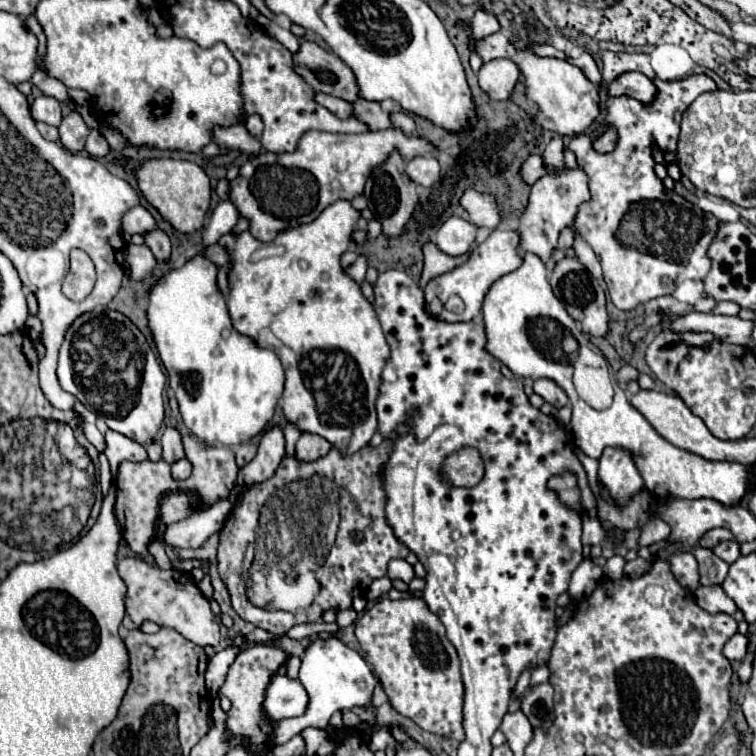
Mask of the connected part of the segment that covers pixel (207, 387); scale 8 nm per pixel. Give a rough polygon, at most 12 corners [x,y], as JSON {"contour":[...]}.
{"contour":[[195,254],[149,294],[183,424],[207,444],[261,434],[283,394]]}

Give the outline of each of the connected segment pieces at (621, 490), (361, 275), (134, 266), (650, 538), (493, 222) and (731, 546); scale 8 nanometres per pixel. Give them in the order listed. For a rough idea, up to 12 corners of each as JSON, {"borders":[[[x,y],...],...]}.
{"borders":[[[605,448],[599,480],[619,506],[643,488],[629,452]],[[360,255],[345,272],[357,283],[365,280],[368,264]],[[129,246],[131,280],[151,276],[157,260],[147,246]],[[658,517],[641,530],[639,546],[666,539],[670,526]],[[467,190],[461,206],[479,228],[495,230],[501,210],[493,194]],[[735,540],[717,544],[713,548],[727,564],[741,556],[739,542]]]}

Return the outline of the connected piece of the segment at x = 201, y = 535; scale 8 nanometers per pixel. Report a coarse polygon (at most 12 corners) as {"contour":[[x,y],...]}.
{"contour":[[229,500],[169,524],[163,542],[173,548],[199,548],[221,530]]}

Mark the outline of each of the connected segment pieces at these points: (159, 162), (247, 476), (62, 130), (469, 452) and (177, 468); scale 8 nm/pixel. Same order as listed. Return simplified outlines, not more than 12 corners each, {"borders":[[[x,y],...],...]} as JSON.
{"borders":[[[189,160],[139,166],[139,188],[179,232],[205,224],[211,182]],[[283,432],[261,436],[257,456],[239,472],[241,484],[269,480],[285,456]],[[71,110],[61,126],[61,144],[81,152],[89,126]],[[475,448],[445,460],[451,484],[469,488],[483,478],[483,460]],[[185,458],[171,464],[173,480],[185,480],[191,464]]]}

